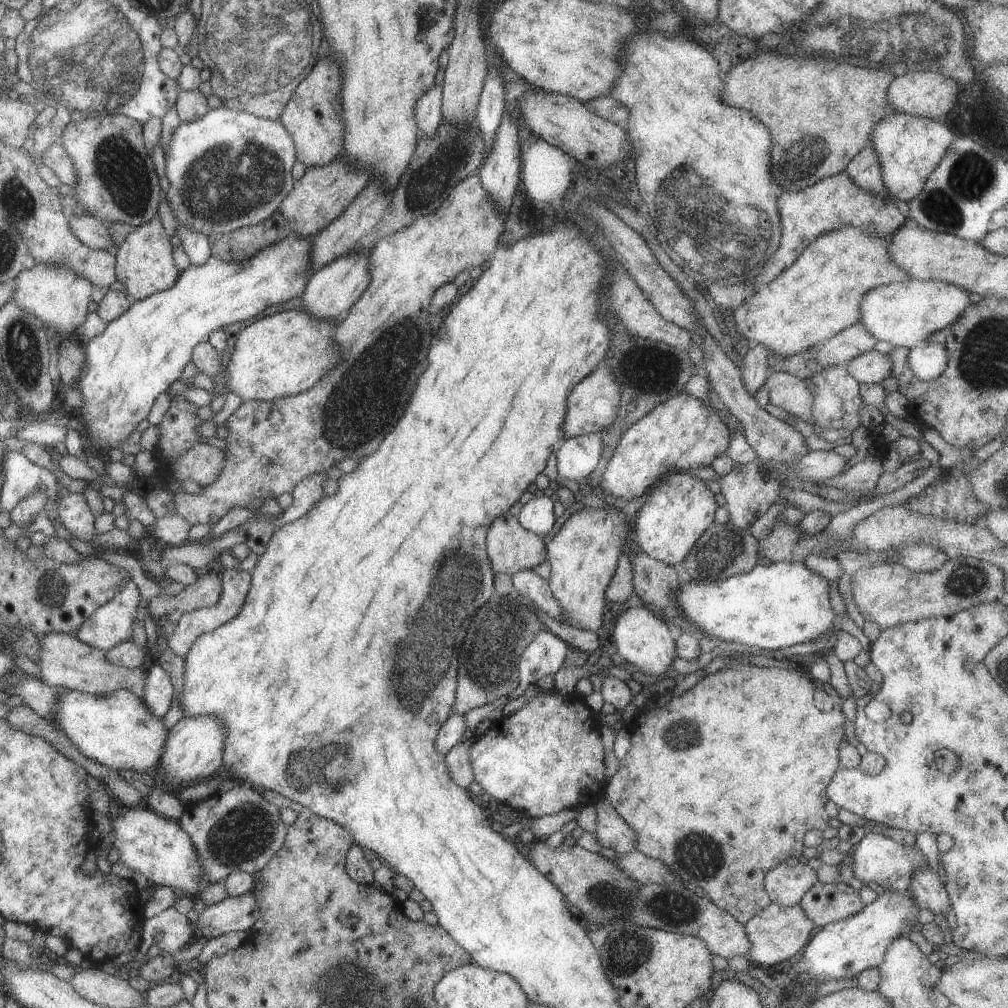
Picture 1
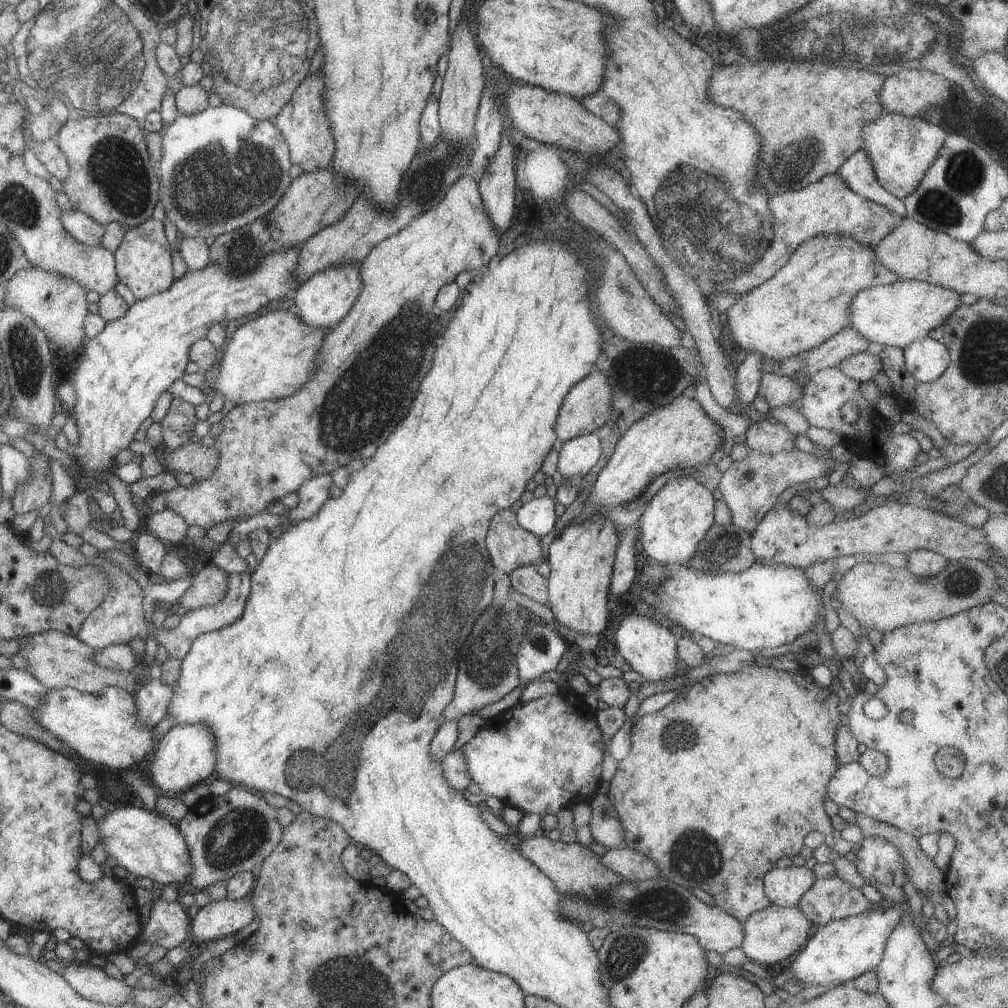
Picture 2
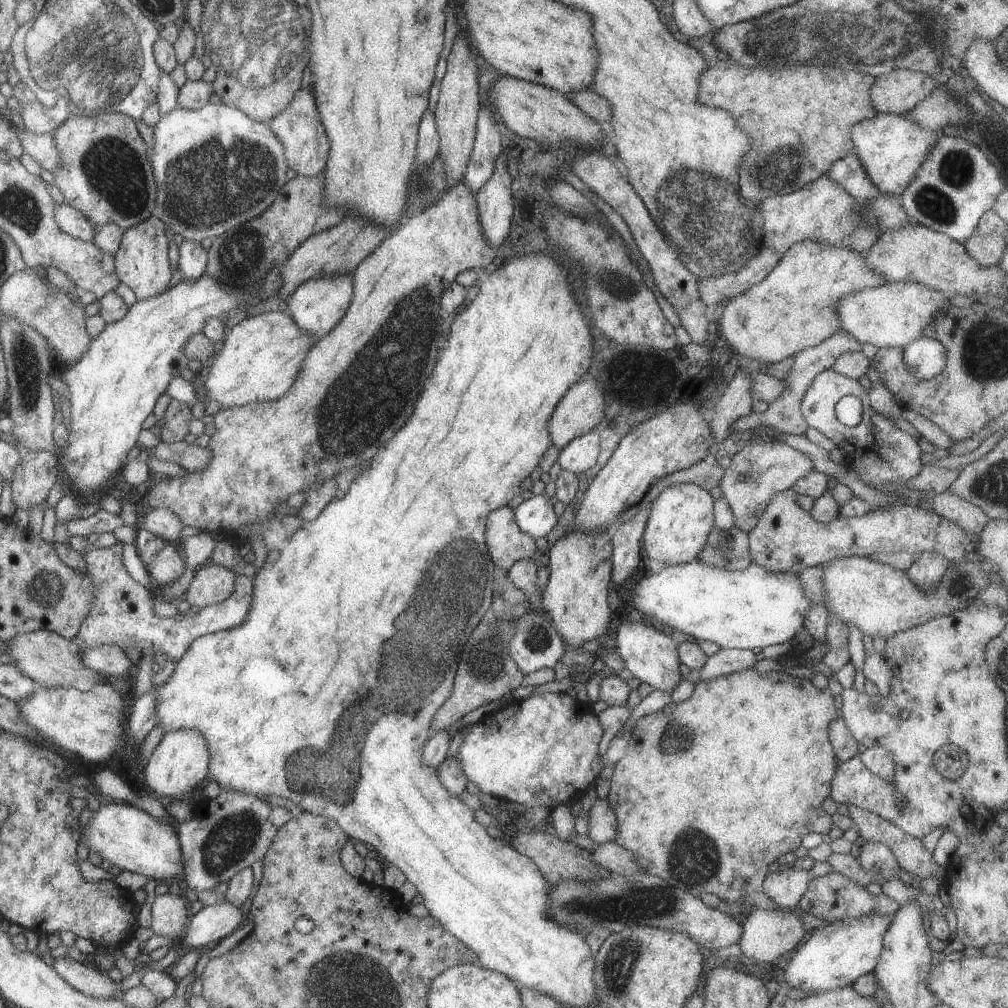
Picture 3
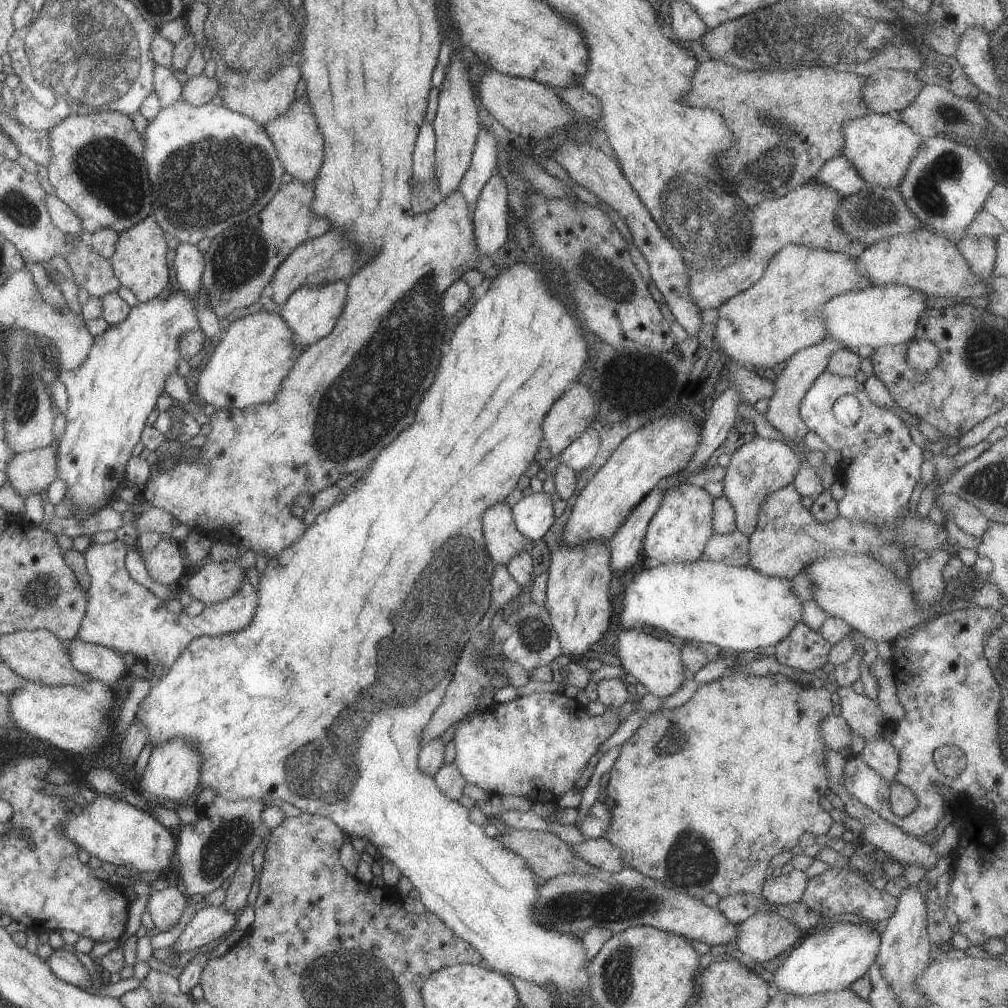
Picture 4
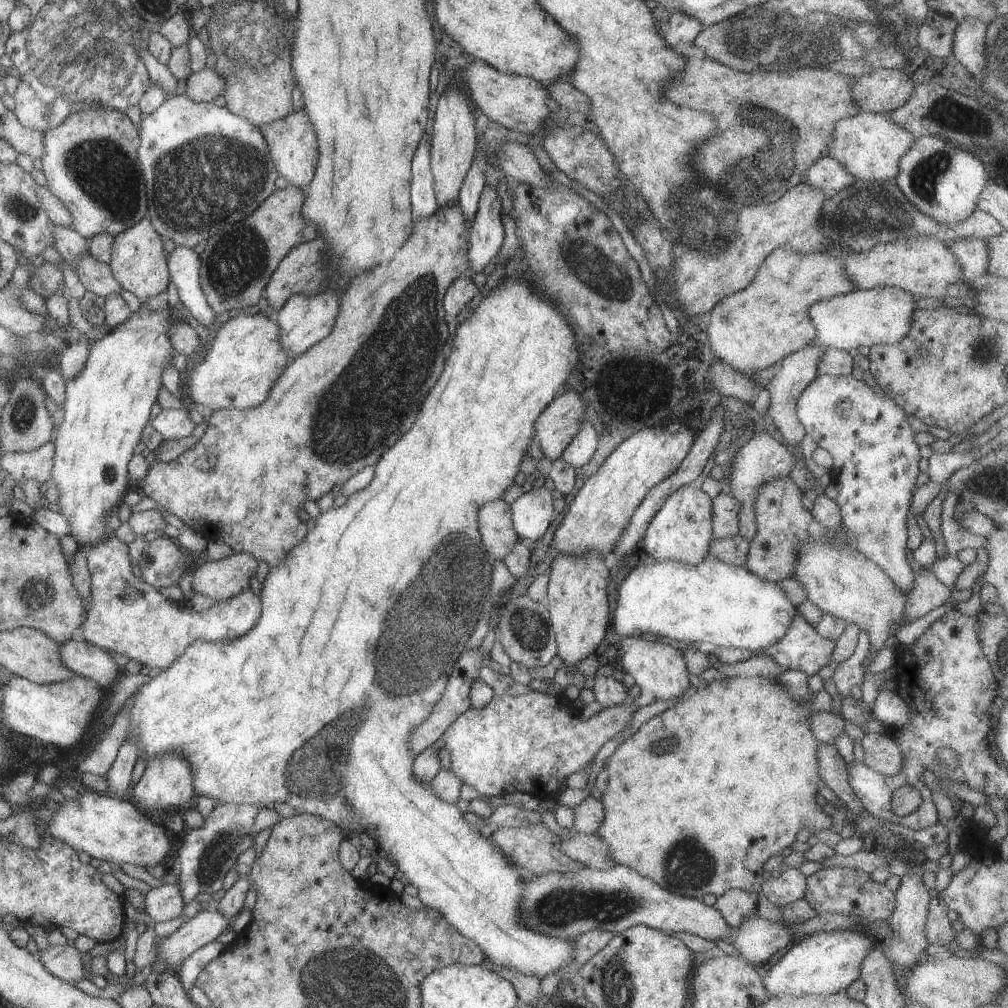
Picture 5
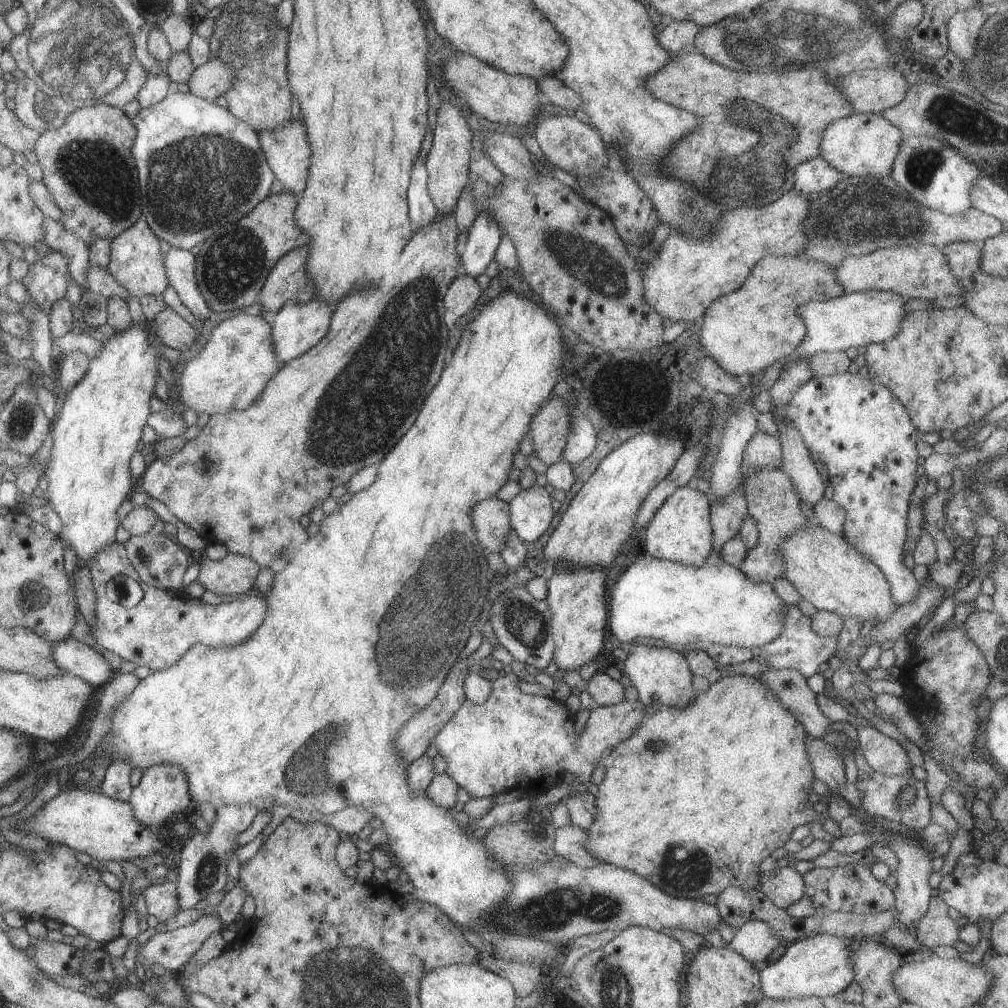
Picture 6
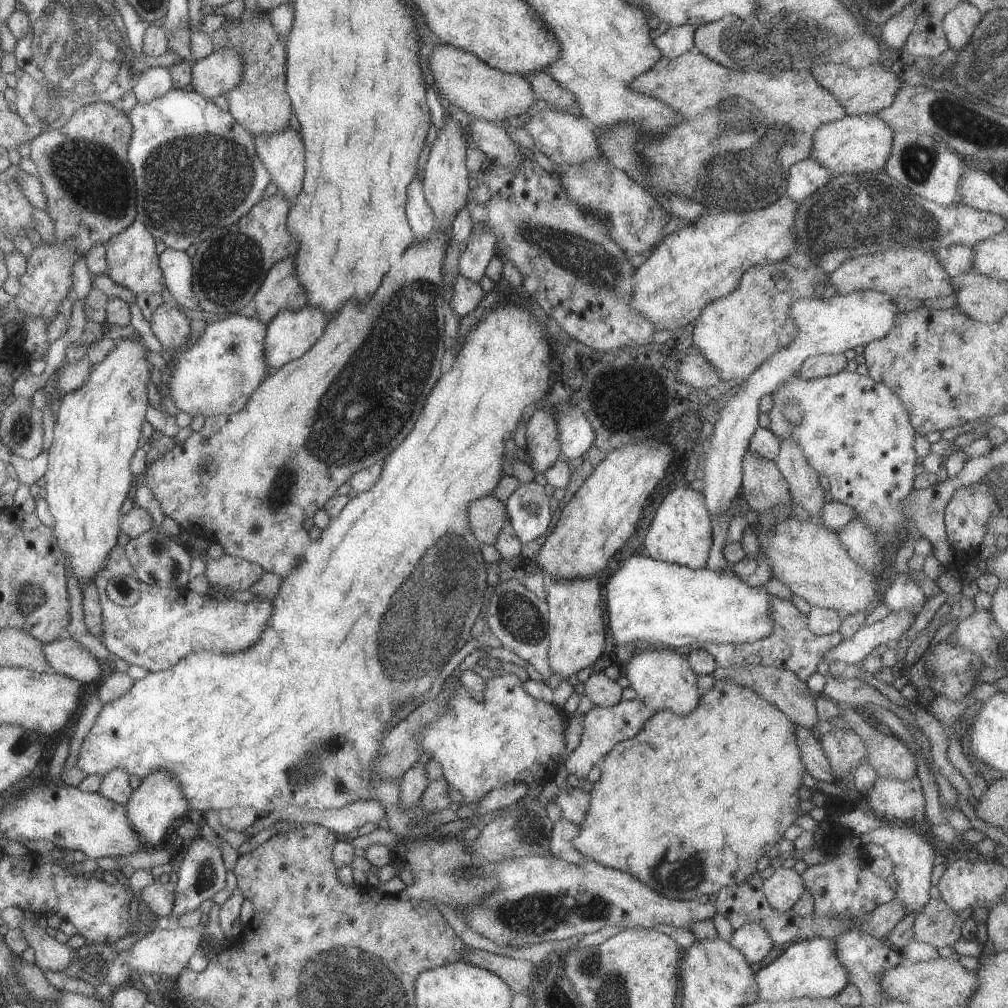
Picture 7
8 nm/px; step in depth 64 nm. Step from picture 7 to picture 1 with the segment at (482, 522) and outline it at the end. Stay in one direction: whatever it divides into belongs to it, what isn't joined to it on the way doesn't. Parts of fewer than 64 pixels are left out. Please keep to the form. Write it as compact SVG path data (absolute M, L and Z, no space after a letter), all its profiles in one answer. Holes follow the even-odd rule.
M512 513L498 516L494 520L494 524L488 530L486 546L487 555L495 573L513 575L523 570L534 570L538 564L547 560L547 549L543 537L524 528L517 516L513 516Z

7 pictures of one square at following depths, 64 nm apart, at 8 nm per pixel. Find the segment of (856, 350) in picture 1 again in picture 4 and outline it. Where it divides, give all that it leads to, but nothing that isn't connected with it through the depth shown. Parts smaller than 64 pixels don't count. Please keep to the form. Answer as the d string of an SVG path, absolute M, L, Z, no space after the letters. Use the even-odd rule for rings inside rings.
M826 337L822 342L803 348L785 360L786 368L782 370L780 376L774 381L776 392L770 398L767 412L763 416L774 428L779 429L784 434L786 440L798 441L803 439L809 431L808 426L806 426L802 416L800 416L802 398L804 398L804 395L808 392L816 378L828 368L830 356L840 349L848 349L848 346L844 346L838 340Z

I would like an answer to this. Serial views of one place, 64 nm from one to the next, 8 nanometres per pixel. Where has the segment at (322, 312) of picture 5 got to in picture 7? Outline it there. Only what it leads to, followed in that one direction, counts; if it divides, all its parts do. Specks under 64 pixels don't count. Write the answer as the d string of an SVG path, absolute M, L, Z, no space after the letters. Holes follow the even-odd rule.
M306 306L297 312L281 311L268 325L264 340L264 359L267 370L271 373L283 368L286 364L304 356L306 352L323 336L329 318L322 310Z

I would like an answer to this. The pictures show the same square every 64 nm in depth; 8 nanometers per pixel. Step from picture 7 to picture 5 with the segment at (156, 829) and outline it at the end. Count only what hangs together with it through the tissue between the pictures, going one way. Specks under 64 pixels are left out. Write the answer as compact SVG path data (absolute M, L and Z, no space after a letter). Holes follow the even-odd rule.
M162 754L152 756L147 762L144 775L134 786L134 798L131 802L152 820L158 820L167 813L178 813L179 808L194 798L192 768L182 754Z

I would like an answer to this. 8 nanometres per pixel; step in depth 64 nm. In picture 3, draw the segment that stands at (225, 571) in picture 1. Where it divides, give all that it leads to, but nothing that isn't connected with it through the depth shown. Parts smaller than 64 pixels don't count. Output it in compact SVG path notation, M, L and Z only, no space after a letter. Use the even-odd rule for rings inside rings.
M118 541L118 544L110 548L90 550L84 556L87 562L87 572L90 572L92 576L96 592L94 592L92 608L82 621L76 637L79 642L88 644L92 648L112 645L125 650L134 646L142 651L160 652L166 656L167 662L176 662L184 656L184 652L190 648L190 644L196 638L210 633L232 630L246 620L254 592L253 579L247 575L236 576L232 596L220 604L200 608L199 612L193 616L187 614L169 618L158 616L152 608L156 596L150 594L151 590L146 588L143 582L138 583L126 571L122 563L122 546L123 542Z

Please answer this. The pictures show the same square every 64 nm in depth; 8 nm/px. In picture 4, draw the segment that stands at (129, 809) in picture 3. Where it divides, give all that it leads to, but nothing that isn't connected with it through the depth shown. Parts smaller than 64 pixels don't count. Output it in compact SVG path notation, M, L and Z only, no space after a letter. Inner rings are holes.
M108 795L96 797L94 802L90 802L84 808L74 808L72 816L64 820L62 832L66 838L70 838L78 848L86 850L91 856L96 856L102 862L111 862L115 866L129 866L135 872L158 872L162 877L166 871L171 869L176 854L177 835L171 829L166 828L158 822L149 812L136 808L133 804L109 797Z

